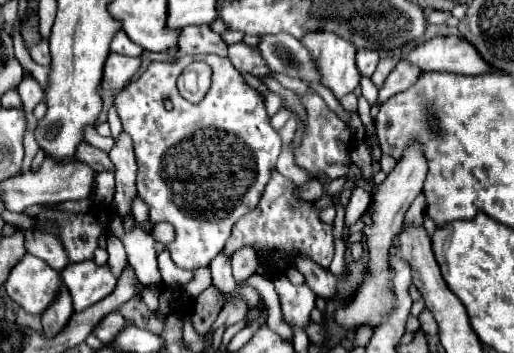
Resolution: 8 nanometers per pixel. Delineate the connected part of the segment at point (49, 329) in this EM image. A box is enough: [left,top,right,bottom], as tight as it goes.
[41,287,73,337]

